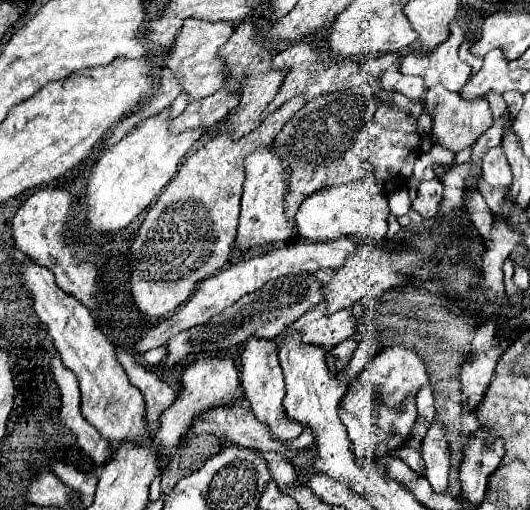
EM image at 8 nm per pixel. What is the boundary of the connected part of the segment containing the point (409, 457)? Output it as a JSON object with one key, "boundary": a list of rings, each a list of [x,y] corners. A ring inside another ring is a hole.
{"boundary":[[[401,446],[401,449],[396,449],[388,453],[392,457],[397,457],[408,464],[414,471],[418,472],[422,466],[422,458],[419,451],[411,449],[407,446]]]}

